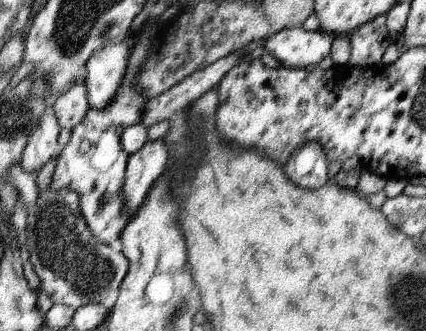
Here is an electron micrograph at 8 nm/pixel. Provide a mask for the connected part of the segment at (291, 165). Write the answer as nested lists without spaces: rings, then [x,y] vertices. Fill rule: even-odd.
[[[306,142],[305,146],[290,156],[284,166],[285,174],[298,186],[315,190],[329,183],[328,158],[318,142]]]

